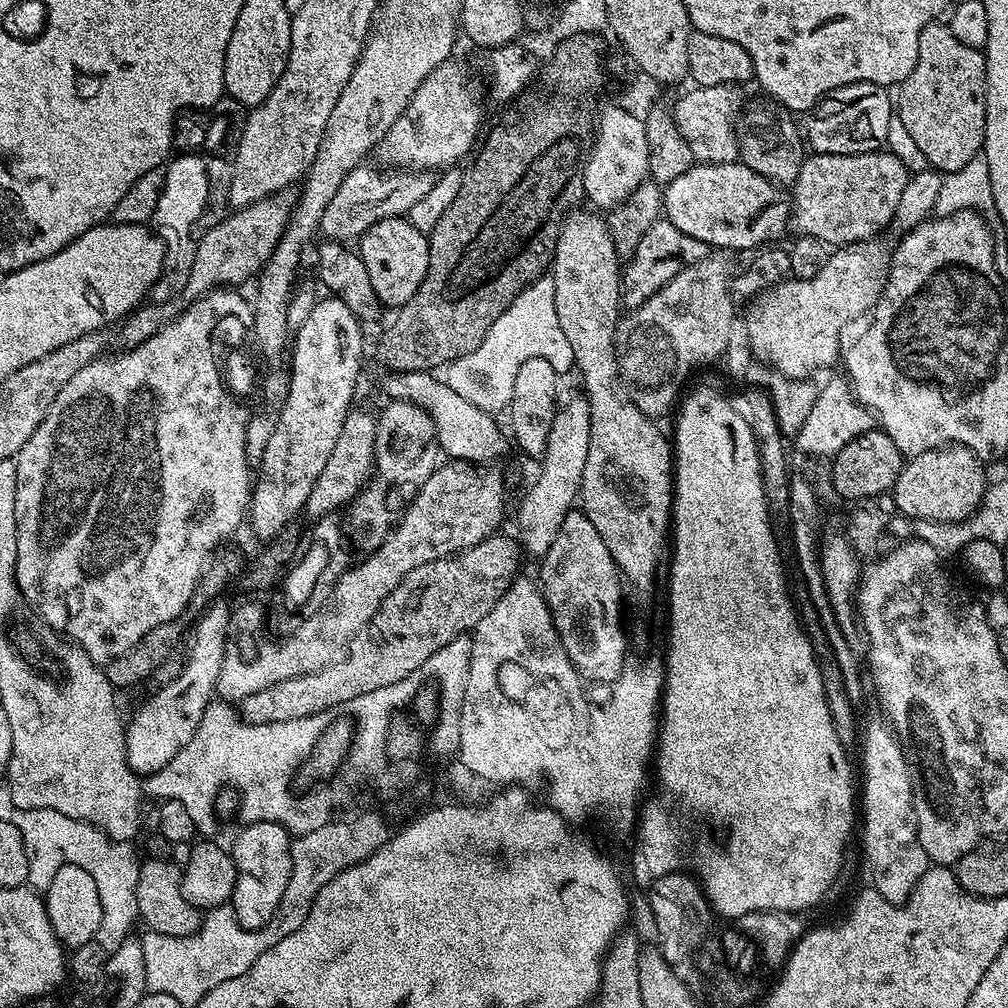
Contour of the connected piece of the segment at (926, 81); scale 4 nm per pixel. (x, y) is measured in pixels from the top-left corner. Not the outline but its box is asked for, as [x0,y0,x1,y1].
[898,23,986,172]

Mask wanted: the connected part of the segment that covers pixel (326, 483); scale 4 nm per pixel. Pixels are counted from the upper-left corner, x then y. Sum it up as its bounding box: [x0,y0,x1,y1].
[304,407,376,518]

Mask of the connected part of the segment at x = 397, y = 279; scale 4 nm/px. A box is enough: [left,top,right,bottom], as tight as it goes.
[358,218,428,305]

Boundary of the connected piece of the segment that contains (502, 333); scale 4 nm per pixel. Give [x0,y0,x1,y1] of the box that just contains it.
[444,274,575,416]

